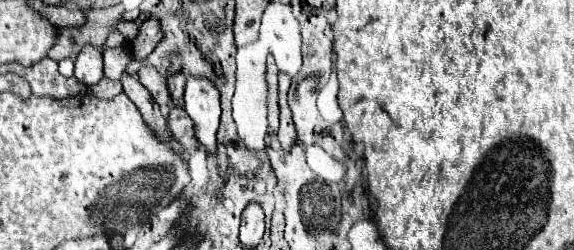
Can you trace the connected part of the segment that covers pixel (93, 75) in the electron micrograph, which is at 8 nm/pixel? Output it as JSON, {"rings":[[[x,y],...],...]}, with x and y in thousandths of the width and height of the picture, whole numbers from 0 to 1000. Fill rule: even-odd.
{"rings":[[[145,192],[131,240],[131,312],[148,344],[162,344],[179,312],[179,216],[172,192]]]}

